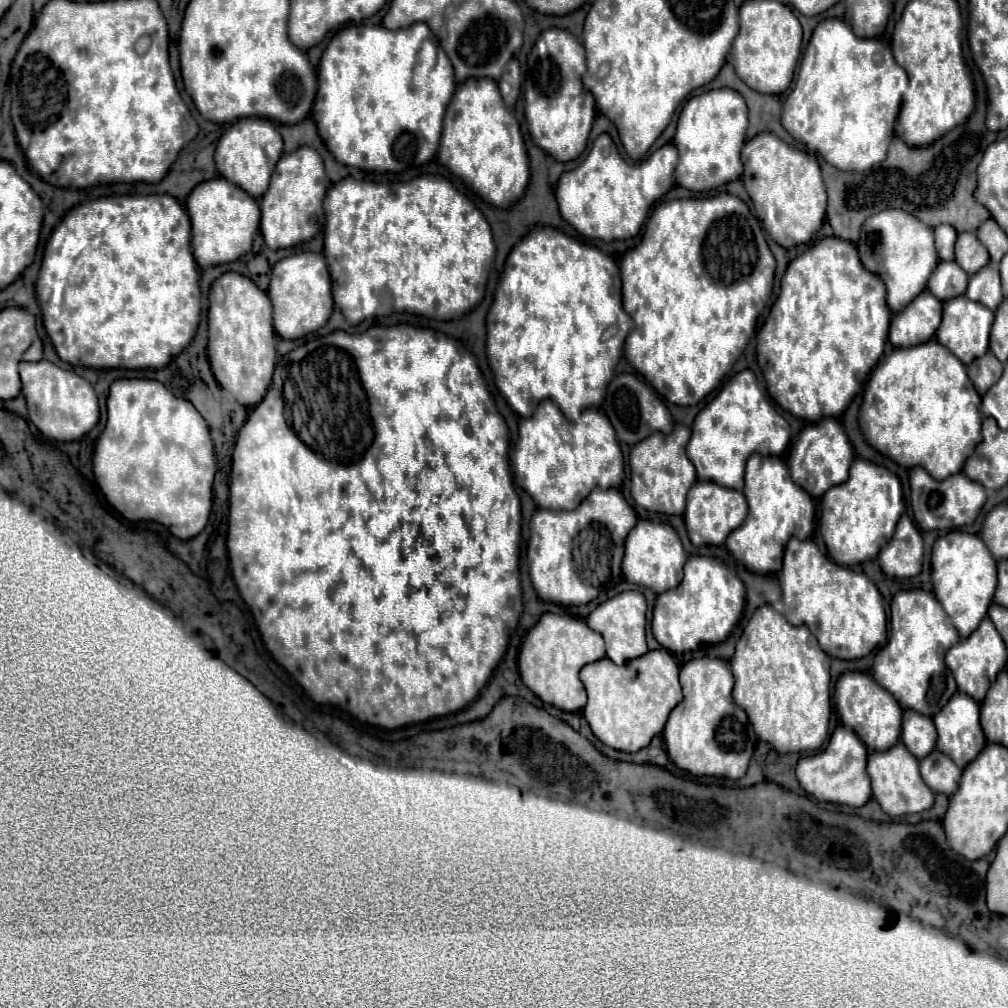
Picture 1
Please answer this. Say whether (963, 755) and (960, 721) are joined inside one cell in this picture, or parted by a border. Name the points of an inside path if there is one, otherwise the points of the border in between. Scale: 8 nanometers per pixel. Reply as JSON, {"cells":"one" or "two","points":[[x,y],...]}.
{"cells":"one","points":[[979,739],[975,730]]}

